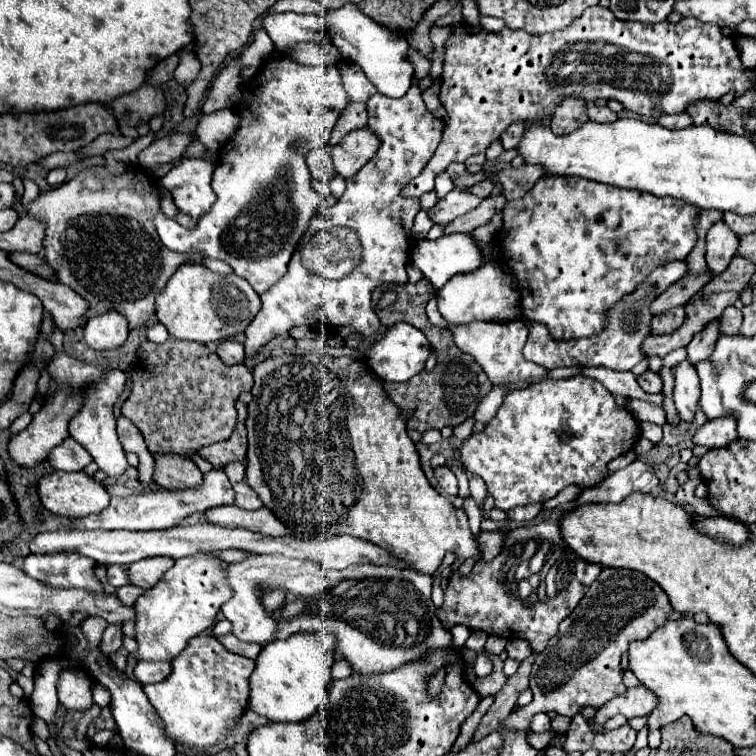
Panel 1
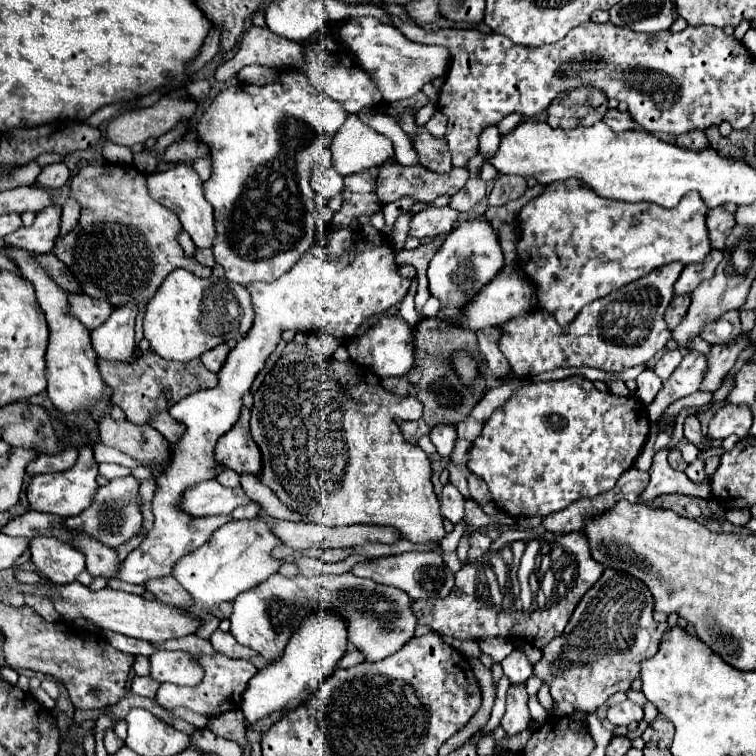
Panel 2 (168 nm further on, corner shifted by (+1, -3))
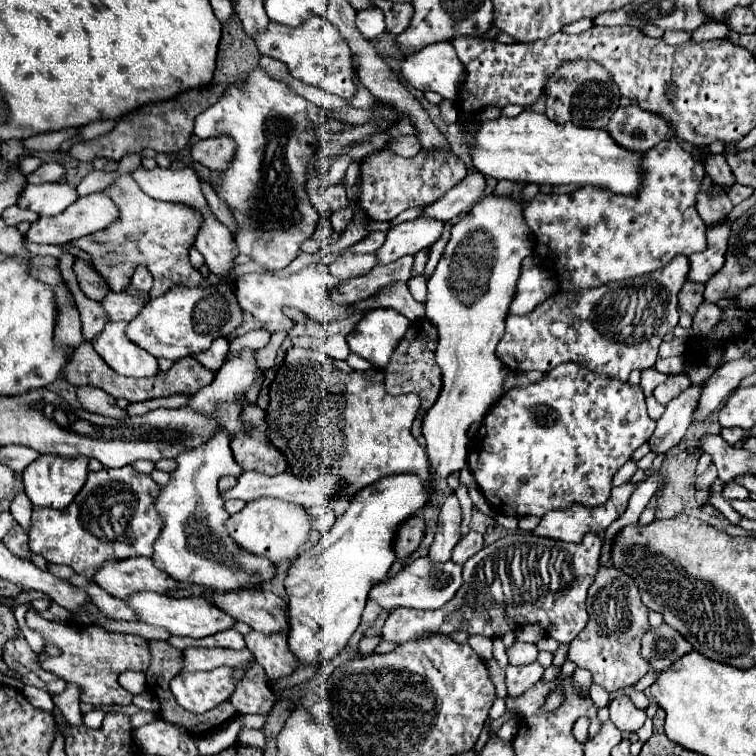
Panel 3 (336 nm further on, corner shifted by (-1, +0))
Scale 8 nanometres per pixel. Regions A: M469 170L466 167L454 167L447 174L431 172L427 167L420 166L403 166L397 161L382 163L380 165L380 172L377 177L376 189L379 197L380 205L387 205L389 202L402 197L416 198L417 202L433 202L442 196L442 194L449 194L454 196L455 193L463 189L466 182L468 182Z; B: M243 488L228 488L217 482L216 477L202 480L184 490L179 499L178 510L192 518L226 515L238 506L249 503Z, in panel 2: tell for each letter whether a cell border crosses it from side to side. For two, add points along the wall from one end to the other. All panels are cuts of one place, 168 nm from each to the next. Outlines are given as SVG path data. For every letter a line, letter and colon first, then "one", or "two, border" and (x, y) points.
A: one
B: one

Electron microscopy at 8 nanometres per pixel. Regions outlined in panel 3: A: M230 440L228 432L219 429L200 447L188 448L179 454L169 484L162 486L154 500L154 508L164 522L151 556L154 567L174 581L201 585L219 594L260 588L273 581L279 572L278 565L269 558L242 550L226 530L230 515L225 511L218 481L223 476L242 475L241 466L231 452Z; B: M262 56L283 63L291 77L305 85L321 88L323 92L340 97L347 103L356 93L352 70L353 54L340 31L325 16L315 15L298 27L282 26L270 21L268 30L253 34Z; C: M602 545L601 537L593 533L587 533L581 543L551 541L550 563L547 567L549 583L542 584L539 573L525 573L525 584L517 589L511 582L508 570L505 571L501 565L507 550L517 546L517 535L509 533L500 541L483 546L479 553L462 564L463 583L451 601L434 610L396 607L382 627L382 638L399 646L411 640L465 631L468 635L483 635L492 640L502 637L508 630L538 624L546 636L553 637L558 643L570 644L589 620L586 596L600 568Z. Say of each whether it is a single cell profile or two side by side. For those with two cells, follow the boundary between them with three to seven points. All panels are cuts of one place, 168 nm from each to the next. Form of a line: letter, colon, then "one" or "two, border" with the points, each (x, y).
A: one
B: one
C: one

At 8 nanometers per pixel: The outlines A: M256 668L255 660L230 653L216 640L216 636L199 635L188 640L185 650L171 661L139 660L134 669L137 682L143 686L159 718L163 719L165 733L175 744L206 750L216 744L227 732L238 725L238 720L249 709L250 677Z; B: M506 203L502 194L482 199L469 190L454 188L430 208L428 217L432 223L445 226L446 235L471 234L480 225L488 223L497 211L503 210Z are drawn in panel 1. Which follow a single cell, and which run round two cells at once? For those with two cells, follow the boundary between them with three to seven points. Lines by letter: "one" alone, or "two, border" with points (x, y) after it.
A: two, border (171, 661), (171, 673), (169, 675), (159, 682), (148, 683), (143, 686)
B: two, border (483, 200), (474, 208), (456, 216), (444, 225)

